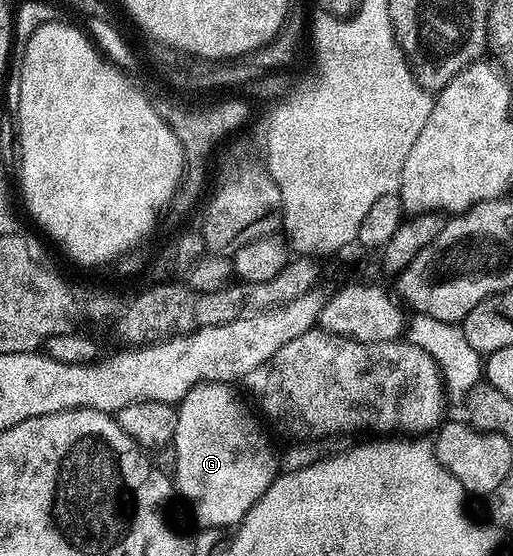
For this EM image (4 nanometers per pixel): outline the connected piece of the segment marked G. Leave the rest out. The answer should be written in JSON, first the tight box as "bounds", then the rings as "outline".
{"bounds":[172,383,280,528],"outline":[[[201,383],[190,390],[177,404],[176,433],[174,450],[174,471],[172,479],[179,496],[190,502],[190,511],[199,524],[199,528],[233,528],[264,497],[264,493],[273,485],[280,474],[280,455],[270,444],[268,436],[258,424],[259,416],[246,408],[247,400],[234,392],[228,383]]]}

